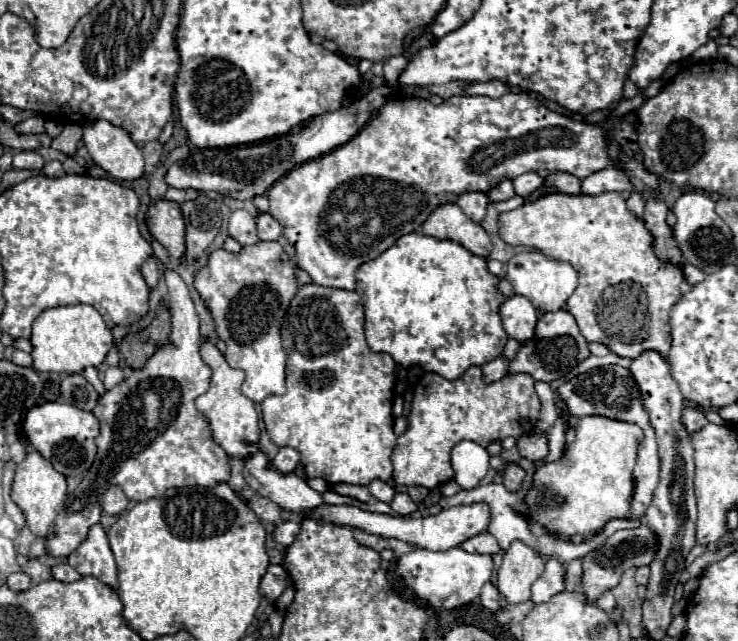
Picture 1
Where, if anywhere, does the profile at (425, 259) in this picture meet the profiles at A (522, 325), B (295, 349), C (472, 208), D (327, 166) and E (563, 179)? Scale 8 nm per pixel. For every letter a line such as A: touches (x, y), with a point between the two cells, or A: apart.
A: touches (501, 319)
B: touches (365, 335)
C: apart
D: touches (378, 255)
E: apart

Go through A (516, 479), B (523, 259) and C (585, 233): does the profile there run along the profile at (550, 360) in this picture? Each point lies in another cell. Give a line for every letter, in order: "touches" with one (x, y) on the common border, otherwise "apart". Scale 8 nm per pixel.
A: apart
B: touches (554, 311)
C: touches (577, 324)

